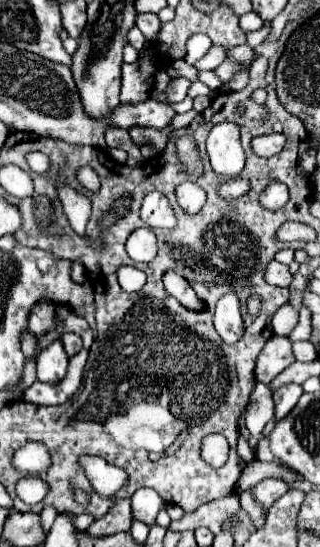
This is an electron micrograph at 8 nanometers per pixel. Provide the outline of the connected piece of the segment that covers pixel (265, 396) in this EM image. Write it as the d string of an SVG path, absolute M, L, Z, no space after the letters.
M258 381L255 390L251 394L251 400L247 404L247 430L251 432L248 440L249 446L256 455L259 434L263 432L263 426L273 418L273 400L271 392L264 383Z

